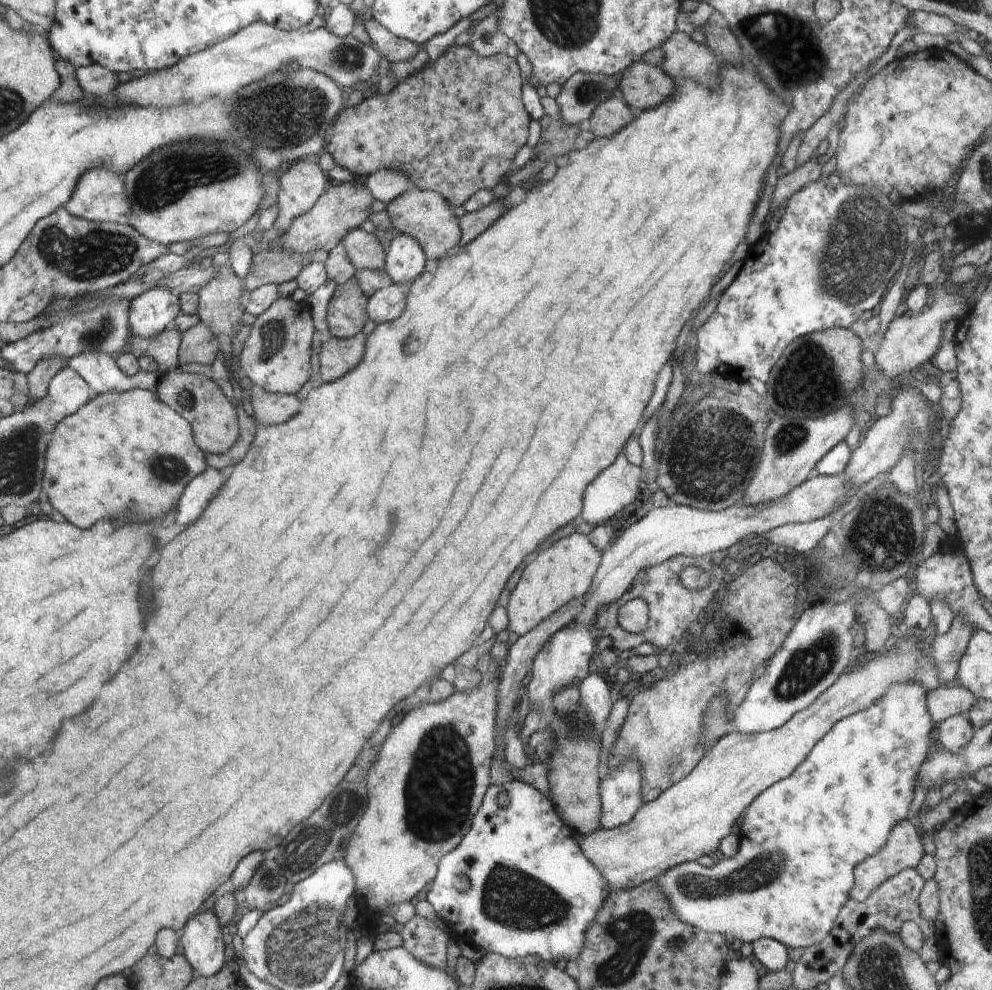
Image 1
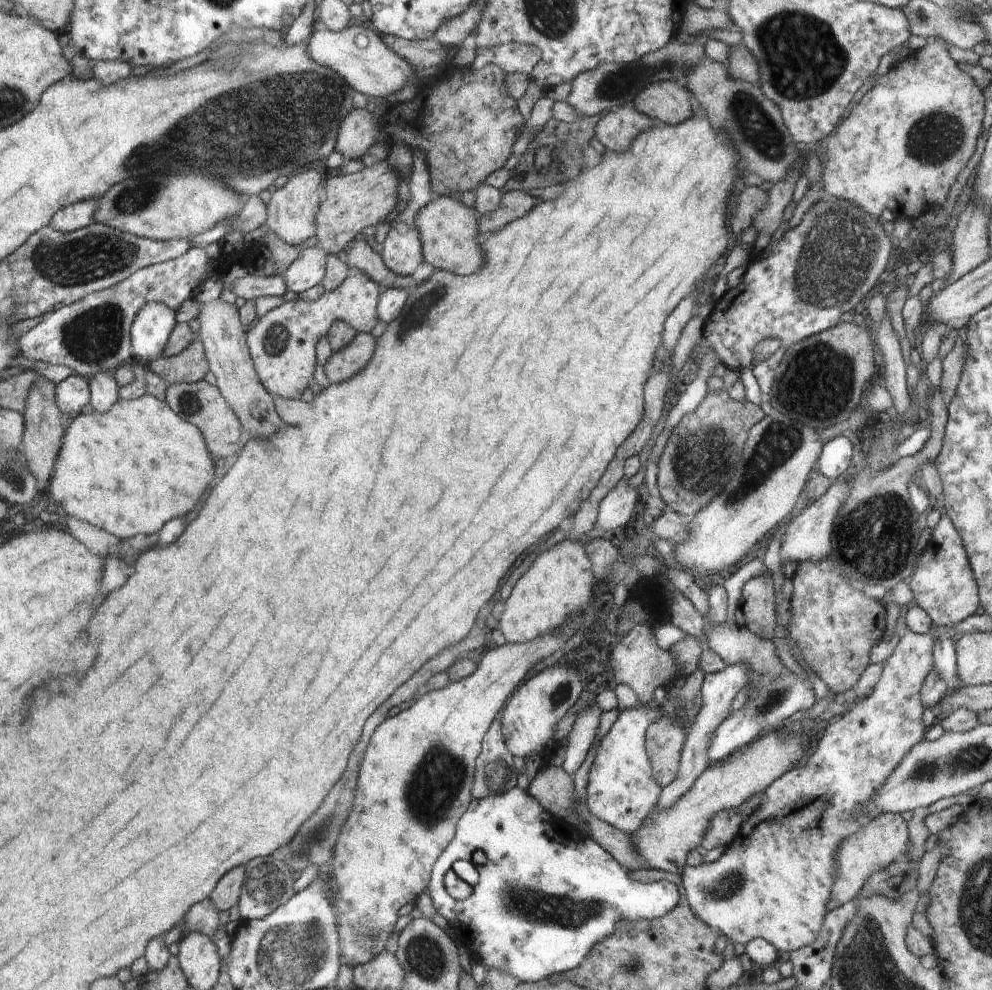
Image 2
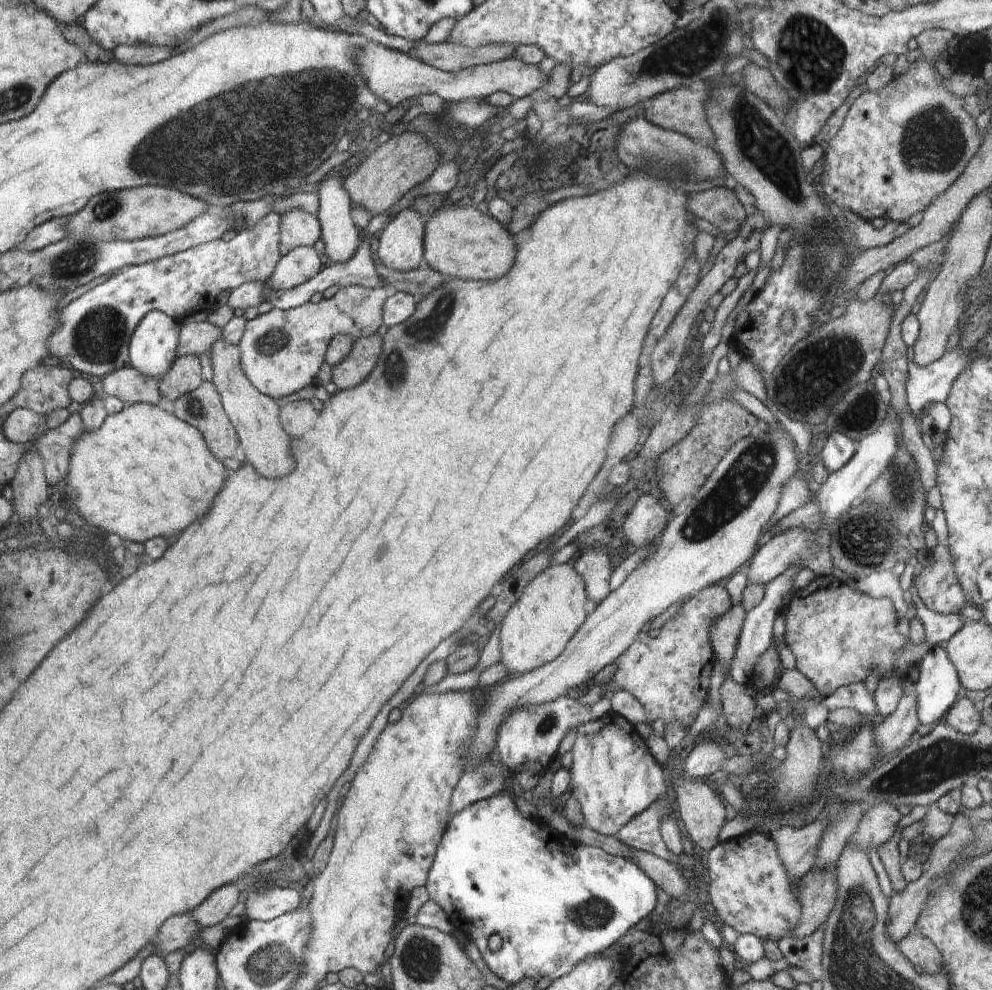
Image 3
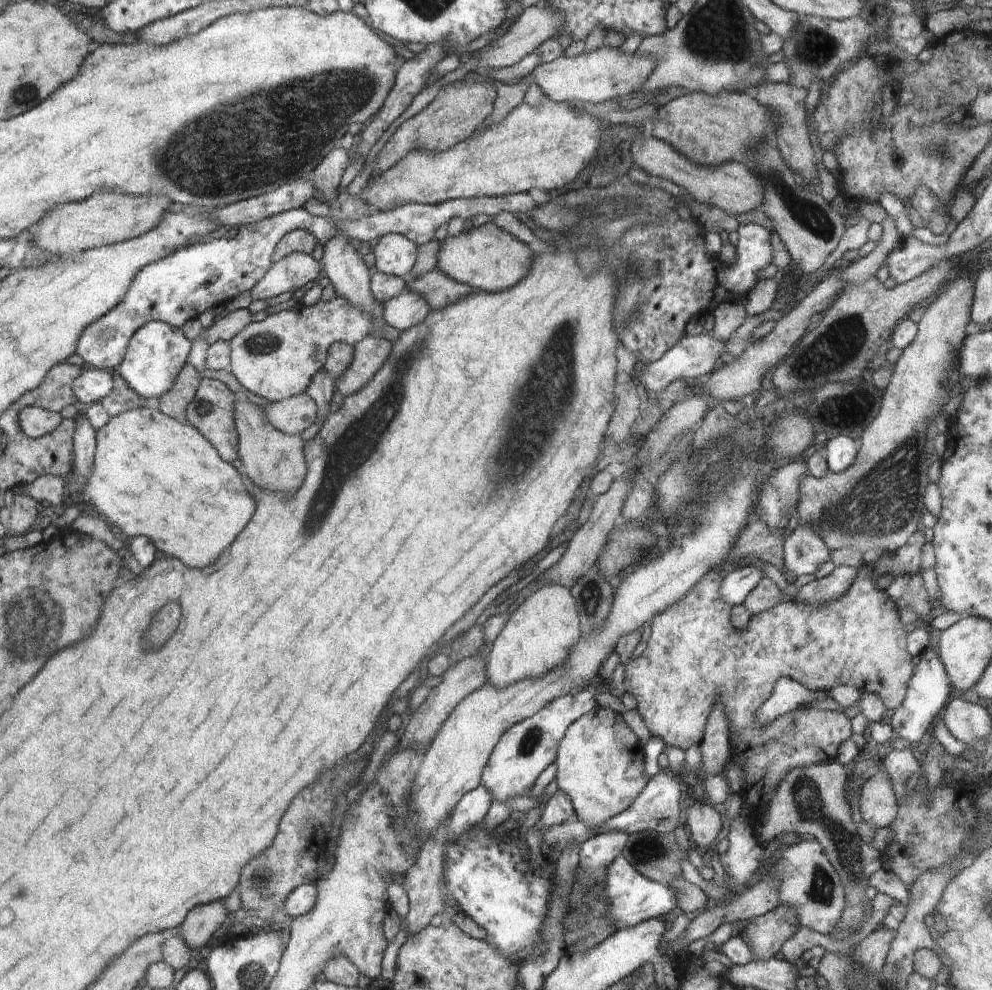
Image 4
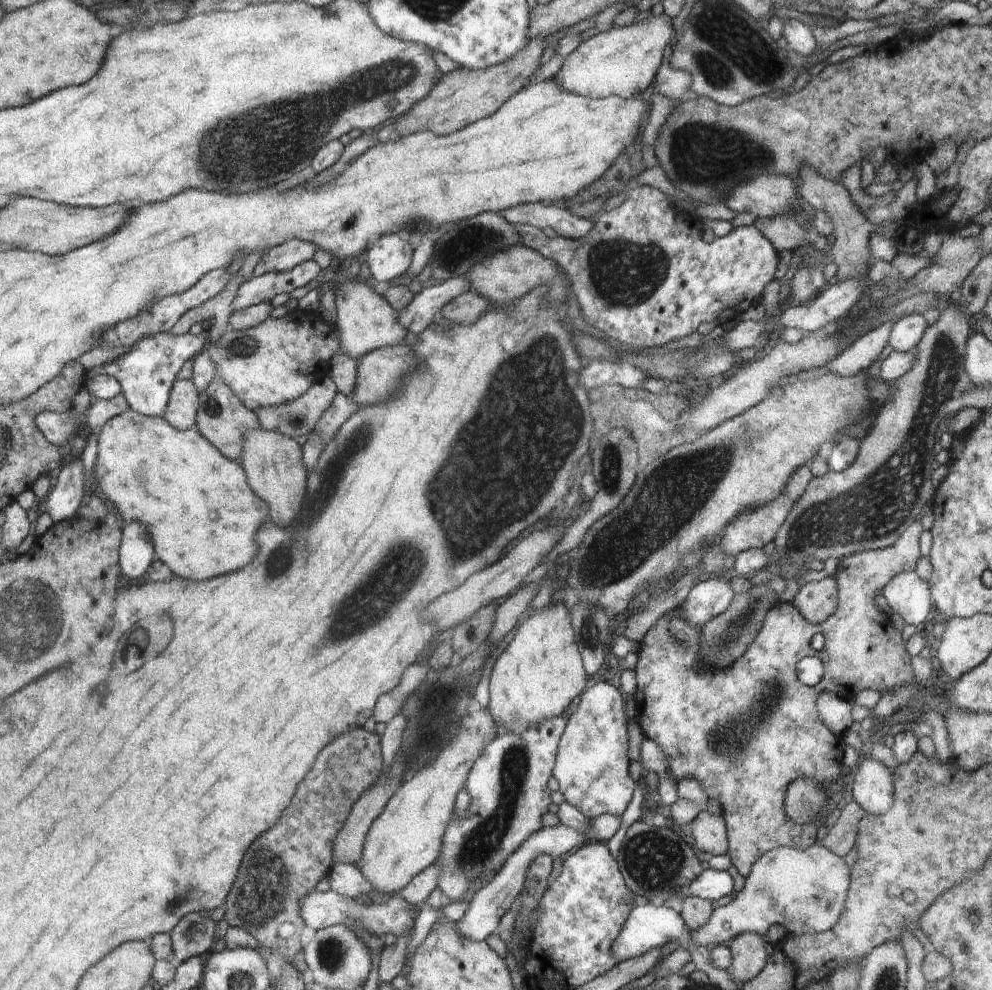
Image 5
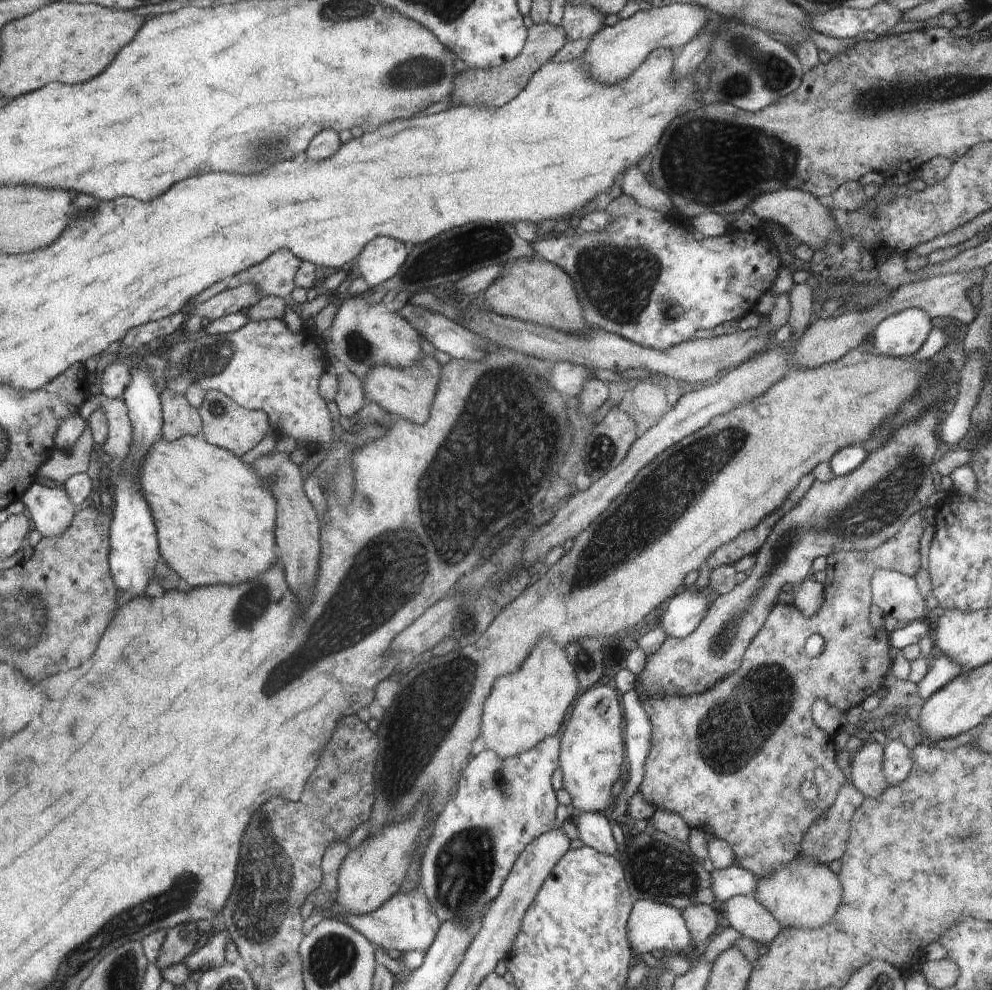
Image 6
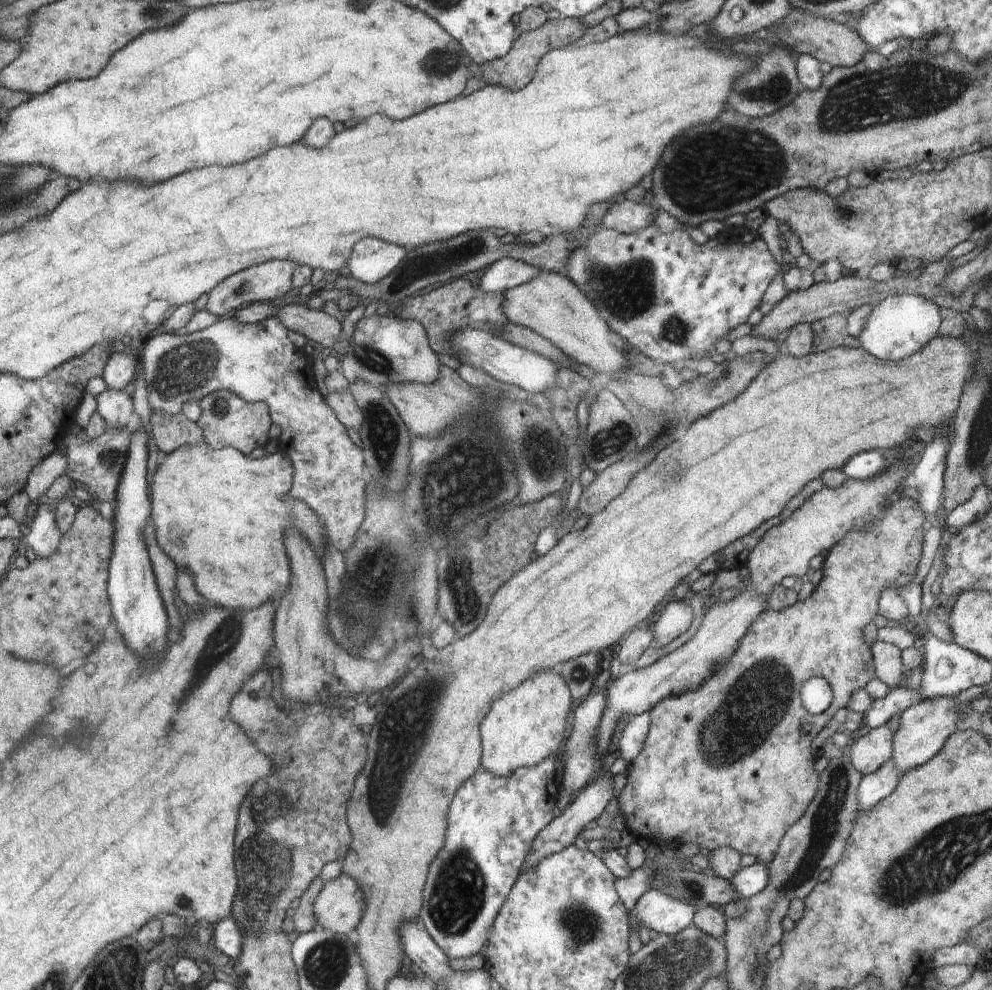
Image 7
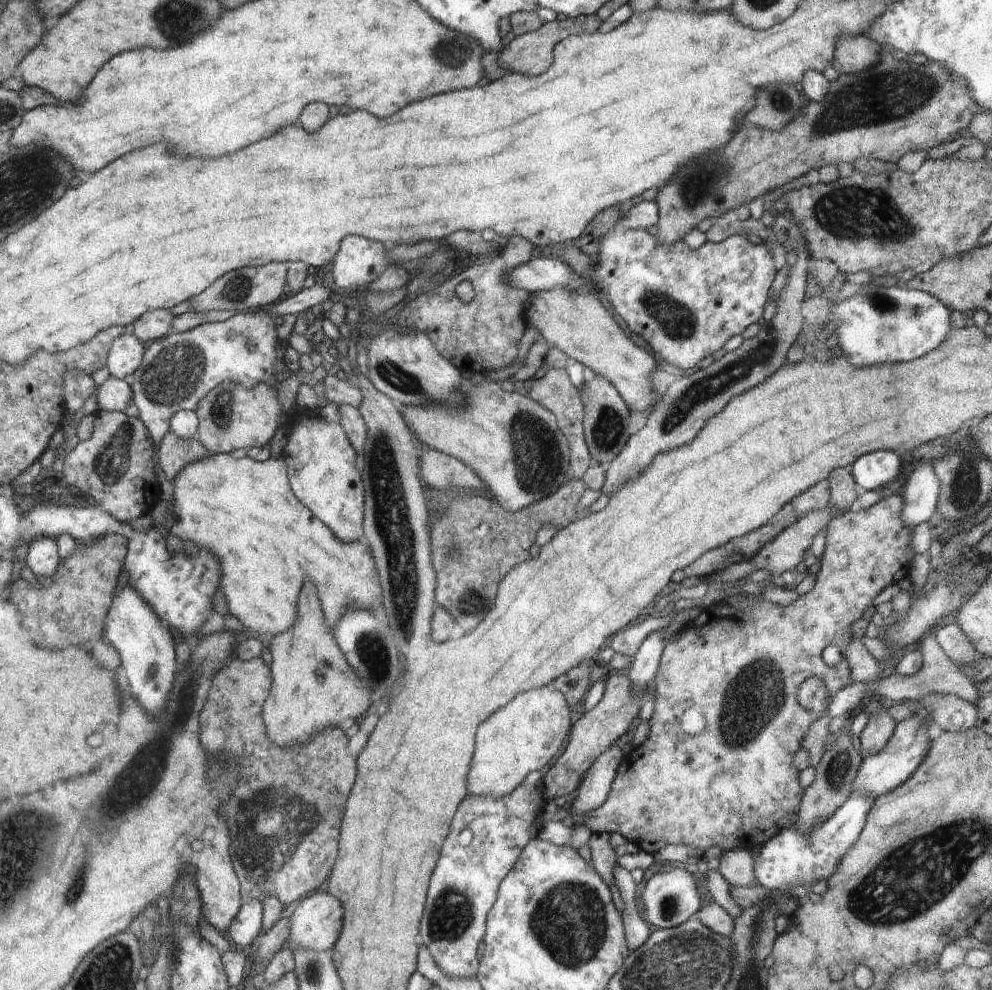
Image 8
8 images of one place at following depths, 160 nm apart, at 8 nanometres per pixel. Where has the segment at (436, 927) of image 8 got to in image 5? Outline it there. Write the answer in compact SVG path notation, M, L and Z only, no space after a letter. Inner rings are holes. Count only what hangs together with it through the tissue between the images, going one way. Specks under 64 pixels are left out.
M566 711L538 721L521 734L504 731L486 745L484 753L474 761L465 784L471 798L469 814L463 819L454 815L438 858L443 862L438 887L448 902L459 901L482 874L490 874L504 865L530 836L542 830L540 818L550 804L547 782L552 776L560 736L564 736L568 722Z

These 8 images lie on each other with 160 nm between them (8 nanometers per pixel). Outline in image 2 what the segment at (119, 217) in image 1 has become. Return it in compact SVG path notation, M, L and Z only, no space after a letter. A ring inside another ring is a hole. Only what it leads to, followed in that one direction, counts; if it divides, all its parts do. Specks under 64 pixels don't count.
M94 197L90 200L75 202L73 205L68 205L52 218L50 225L55 229L67 233L92 225L95 221L98 201L99 198Z

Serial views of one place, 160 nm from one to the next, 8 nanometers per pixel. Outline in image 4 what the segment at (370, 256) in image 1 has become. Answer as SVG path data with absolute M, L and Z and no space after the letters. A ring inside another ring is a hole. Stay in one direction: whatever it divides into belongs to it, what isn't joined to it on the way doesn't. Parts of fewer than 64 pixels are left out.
M438 268L414 277L406 286L408 290L419 294L432 311L444 308L461 296L474 291L470 285L451 279Z

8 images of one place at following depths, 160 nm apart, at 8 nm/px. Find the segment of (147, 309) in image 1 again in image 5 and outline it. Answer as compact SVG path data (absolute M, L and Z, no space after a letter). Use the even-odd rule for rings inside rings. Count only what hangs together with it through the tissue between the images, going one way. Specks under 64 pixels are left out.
M210 332L196 336L190 333L160 333L153 337L142 337L130 352L104 364L104 372L113 376L121 384L129 408L149 417L160 418L169 404L169 394L176 384L176 374L184 366L184 362L195 358L204 344L209 343Z

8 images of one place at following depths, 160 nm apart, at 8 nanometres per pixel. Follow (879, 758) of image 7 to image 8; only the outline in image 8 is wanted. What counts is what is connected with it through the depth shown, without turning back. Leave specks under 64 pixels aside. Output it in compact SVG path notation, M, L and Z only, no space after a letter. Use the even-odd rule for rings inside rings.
M888 706L873 712L865 729L859 734L863 759L878 754L888 744L894 732L896 721L887 712Z

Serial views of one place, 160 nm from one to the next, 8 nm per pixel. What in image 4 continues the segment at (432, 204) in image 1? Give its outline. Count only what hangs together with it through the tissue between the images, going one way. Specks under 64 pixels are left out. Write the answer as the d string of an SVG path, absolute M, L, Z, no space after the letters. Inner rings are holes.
M492 222L476 228L464 228L456 236L446 237L437 252L436 267L451 279L489 293L504 290L524 280L532 272L534 253L526 243Z

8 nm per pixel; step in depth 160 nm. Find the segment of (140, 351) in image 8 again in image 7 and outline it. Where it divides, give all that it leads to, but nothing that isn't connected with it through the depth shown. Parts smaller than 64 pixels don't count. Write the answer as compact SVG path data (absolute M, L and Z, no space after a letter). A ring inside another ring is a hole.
M126 351L114 353L109 358L103 374L104 382L109 388L123 390L137 378L139 371L139 360Z

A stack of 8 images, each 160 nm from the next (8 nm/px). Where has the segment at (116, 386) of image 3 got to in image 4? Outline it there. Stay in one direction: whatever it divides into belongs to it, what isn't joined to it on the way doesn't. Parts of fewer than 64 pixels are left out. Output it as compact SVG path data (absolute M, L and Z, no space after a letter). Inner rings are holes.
M115 371L110 392L104 398L101 398L99 403L104 406L111 417L127 410L143 407L146 404L146 399L139 397L138 393L134 392Z

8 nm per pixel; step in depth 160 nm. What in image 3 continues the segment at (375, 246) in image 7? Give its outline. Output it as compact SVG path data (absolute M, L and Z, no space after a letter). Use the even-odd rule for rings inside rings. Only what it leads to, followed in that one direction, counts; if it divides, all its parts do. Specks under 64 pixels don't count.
M413 207L405 208L390 218L375 254L377 262L402 272L420 267L426 223L424 216Z

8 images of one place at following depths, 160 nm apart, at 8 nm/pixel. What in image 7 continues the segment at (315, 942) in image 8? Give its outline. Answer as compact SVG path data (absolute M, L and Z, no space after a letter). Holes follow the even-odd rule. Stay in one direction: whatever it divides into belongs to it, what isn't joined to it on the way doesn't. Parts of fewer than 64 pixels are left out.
M346 873L326 882L314 905L318 928L346 935L357 929L367 907L364 894L358 882Z

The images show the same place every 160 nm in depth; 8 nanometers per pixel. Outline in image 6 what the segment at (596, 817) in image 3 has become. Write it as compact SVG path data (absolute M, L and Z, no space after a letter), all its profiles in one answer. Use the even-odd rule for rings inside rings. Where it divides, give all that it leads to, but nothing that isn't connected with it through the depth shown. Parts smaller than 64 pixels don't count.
M598 683L580 695L562 734L559 767L563 772L562 789L572 799L572 812L604 812L606 808L610 808L612 802L618 802L618 796L612 796L612 786L620 778L622 760L624 740L618 694L608 684Z

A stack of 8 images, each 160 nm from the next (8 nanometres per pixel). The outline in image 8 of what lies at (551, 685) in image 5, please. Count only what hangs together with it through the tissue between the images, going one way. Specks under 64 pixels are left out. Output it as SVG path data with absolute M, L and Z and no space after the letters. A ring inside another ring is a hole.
M544 685L521 692L508 706L498 710L494 718L482 722L468 774L468 795L504 797L512 793L530 773L546 768L554 756L559 756L570 726L568 703L559 690Z

